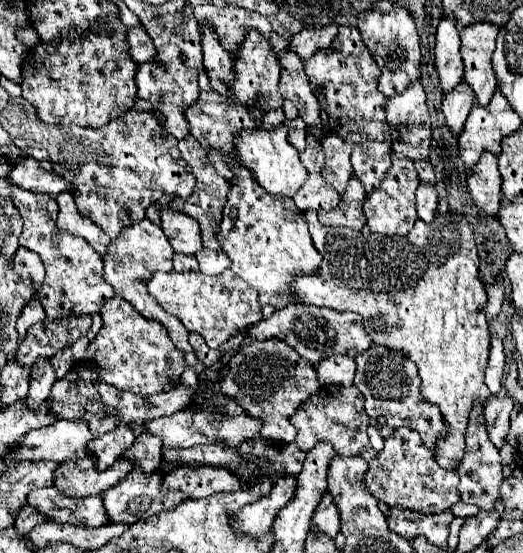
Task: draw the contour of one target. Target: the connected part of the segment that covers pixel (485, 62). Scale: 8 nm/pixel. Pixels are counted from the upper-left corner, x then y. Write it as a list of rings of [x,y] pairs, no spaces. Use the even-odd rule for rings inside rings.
[[[475,23],[461,31],[461,55],[465,63],[463,83],[467,83],[477,99],[477,105],[487,107],[497,85],[491,67],[499,27],[493,23]]]

